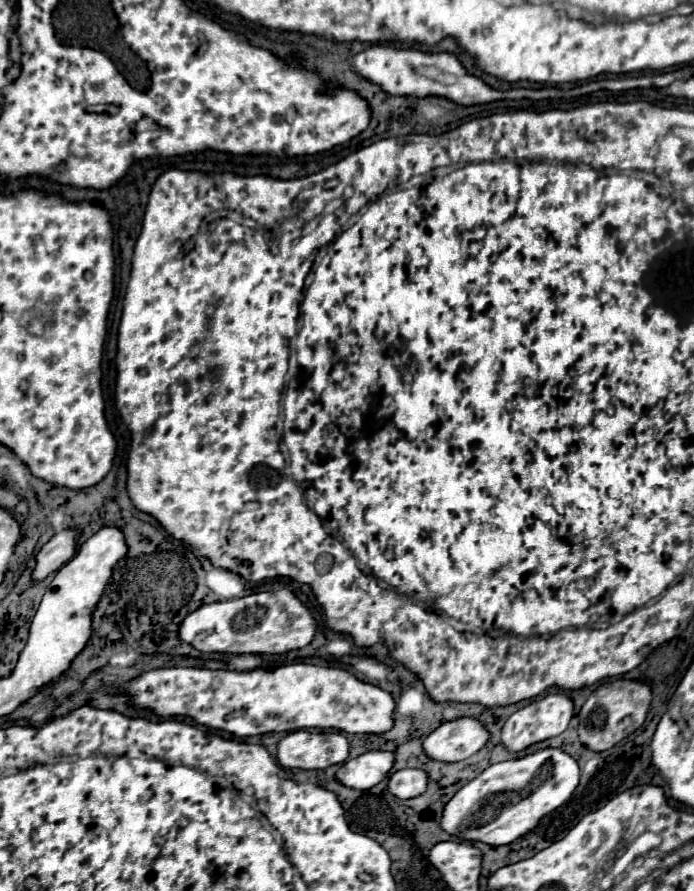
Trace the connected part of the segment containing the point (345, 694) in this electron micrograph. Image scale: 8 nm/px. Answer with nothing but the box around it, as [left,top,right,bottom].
[123,664,395,738]

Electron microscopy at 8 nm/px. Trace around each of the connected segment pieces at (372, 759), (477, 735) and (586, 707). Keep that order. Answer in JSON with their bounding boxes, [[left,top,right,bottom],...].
[[337,750,395,790],[423,716,489,762],[579,680,651,750]]

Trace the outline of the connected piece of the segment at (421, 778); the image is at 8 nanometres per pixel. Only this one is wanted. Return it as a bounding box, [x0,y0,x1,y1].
[389,768,429,800]

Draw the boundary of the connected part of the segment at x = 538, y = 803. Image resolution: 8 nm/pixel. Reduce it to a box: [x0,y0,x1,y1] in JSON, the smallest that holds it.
[441,748,579,846]

